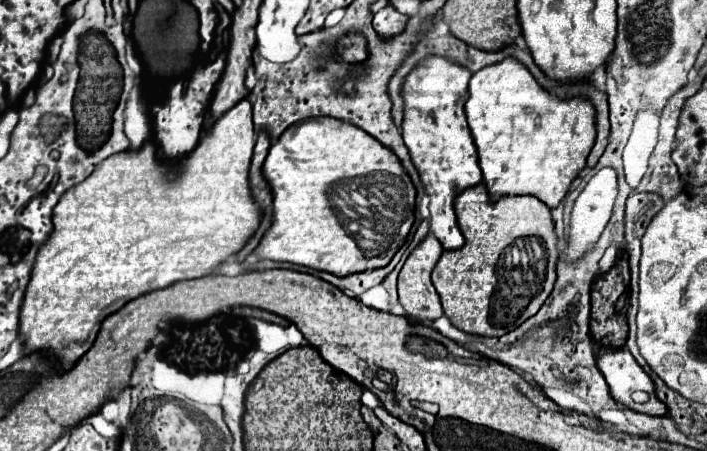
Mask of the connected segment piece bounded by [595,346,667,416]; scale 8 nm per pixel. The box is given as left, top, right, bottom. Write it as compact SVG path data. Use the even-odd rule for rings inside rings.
M621 346L621 348L597 348L597 366L601 374L605 376L611 396L621 402L627 408L633 408L637 412L645 412L651 416L663 416L667 414L667 408L657 400L653 392L653 382L645 374L645 370L637 364L633 354ZM635 390L645 390L649 394L649 400L645 404L633 402L631 394Z

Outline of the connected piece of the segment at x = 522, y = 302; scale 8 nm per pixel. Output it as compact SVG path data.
M483 182L463 190L455 198L455 214L459 228L465 236L465 244L459 250L443 250L439 262L433 268L431 278L433 286L441 296L443 312L455 328L467 334L503 336L523 324L529 316L537 314L555 284L555 264L559 258L555 222L551 218L549 206L545 204L541 204L539 210L533 210L533 214L531 210L521 208L521 204L505 206L505 196L501 196L499 200L479 200L479 196L489 196Z

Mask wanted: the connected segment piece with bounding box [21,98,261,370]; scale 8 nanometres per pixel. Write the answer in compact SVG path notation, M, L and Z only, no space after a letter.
M241 100L239 104L235 104L231 110L227 110L225 114L221 114L217 120L213 120L211 124L207 124L207 128L201 132L201 138L197 142L197 146L183 156L183 160L159 160L159 156L155 154L157 146L155 140L149 138L143 142L143 146L139 150L125 150L125 152L117 152L109 158L105 158L93 172L89 178L85 178L81 184L77 184L75 188L69 188L59 204L53 208L53 226L55 230L51 232L47 244L39 250L39 256L35 260L33 272L31 272L31 282L29 288L25 290L25 300L21 306L21 334L25 338L25 346L27 352L33 350L43 350L45 354L55 356L61 362L61 368L67 370L71 368L77 358L87 352L99 332L101 322L105 320L105 316L117 312L119 308L123 308L129 300L139 298L143 294L149 294L153 290L161 290L167 288L179 280L189 280L189 278L201 278L207 276L209 272L213 272L215 266L219 266L221 262L227 260L227 256L235 254L237 250L243 248L243 244L253 236L253 232L259 226L261 214L257 204L251 198L251 190L249 190L249 180L247 180L247 172L249 172L249 162L253 156L253 146L255 146L255 132L253 132L253 120L251 120L251 102L249 100Z

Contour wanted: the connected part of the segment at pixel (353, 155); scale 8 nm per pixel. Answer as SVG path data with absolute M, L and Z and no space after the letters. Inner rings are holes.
M323 116L289 126L283 136L271 144L261 170L273 194L271 226L253 250L261 260L291 262L347 276L387 266L413 226L415 188L411 178L403 172L399 158L389 148L375 142L373 136L343 120ZM343 224L353 224L353 238Z

